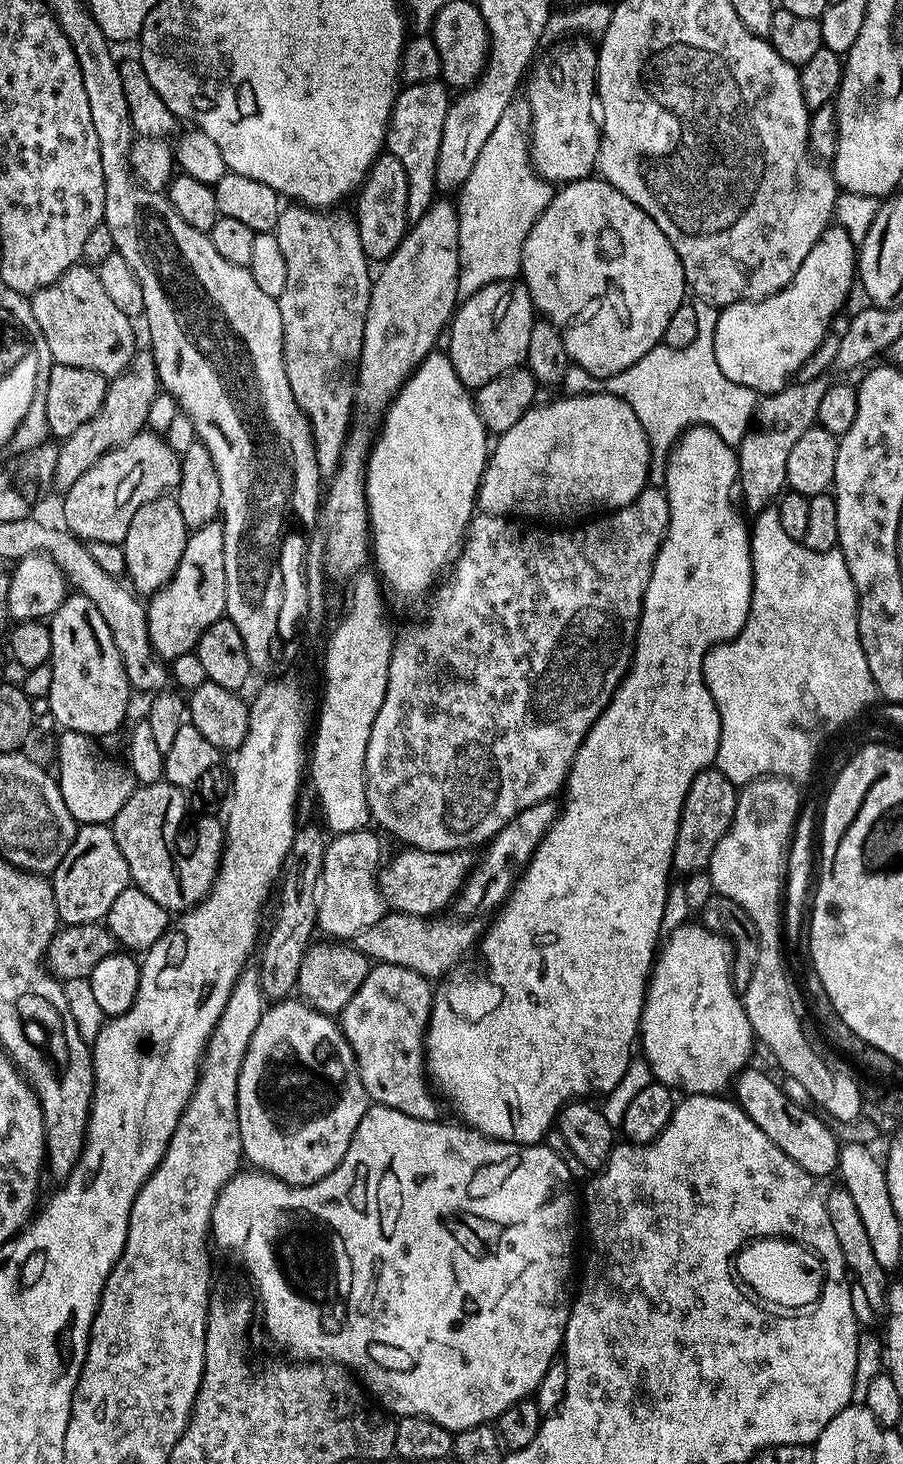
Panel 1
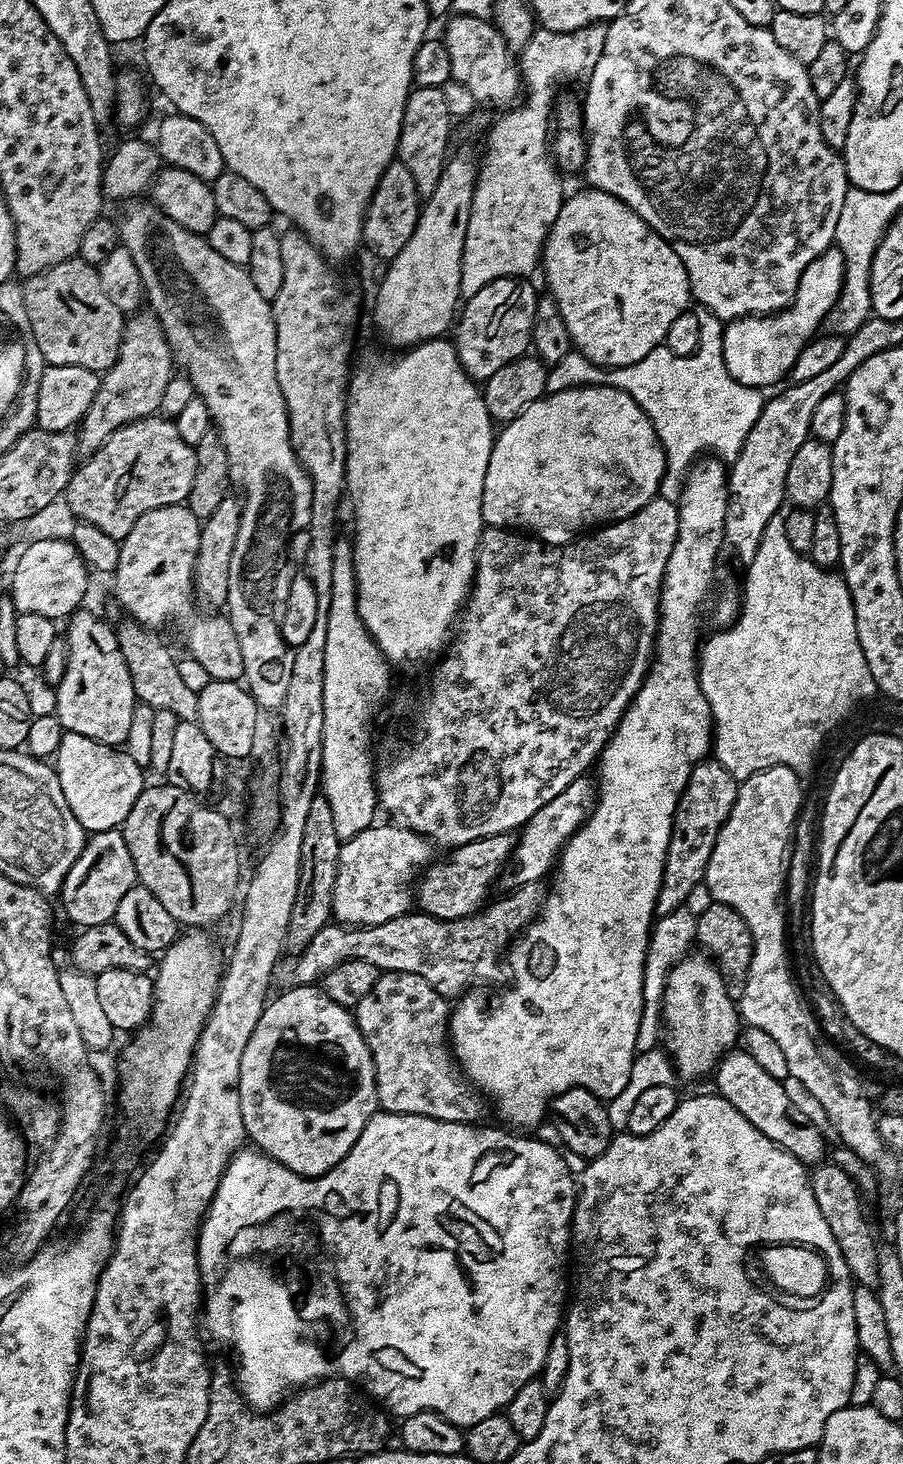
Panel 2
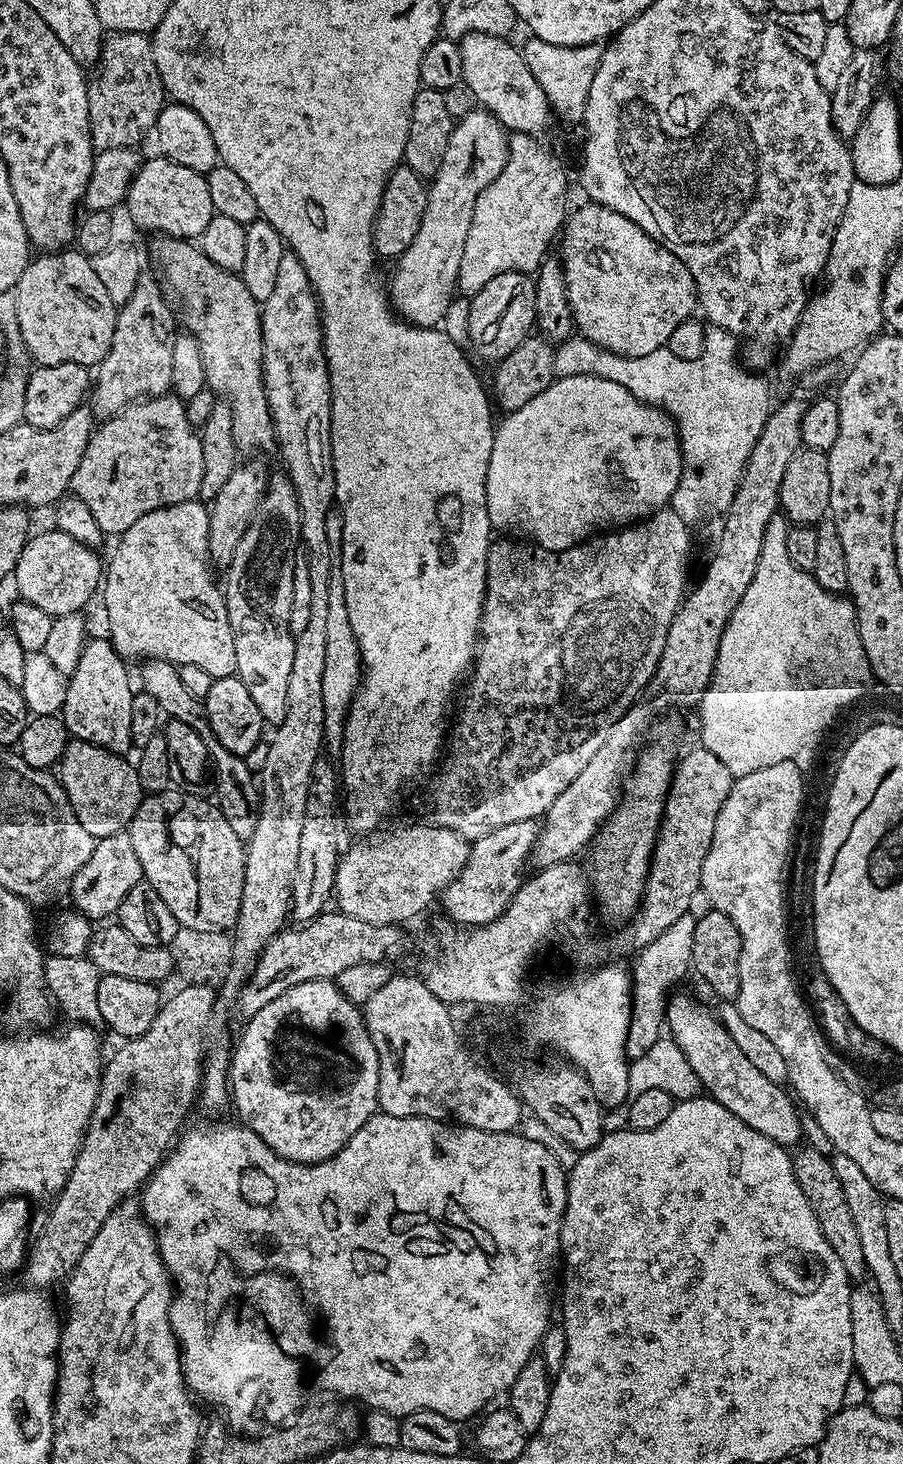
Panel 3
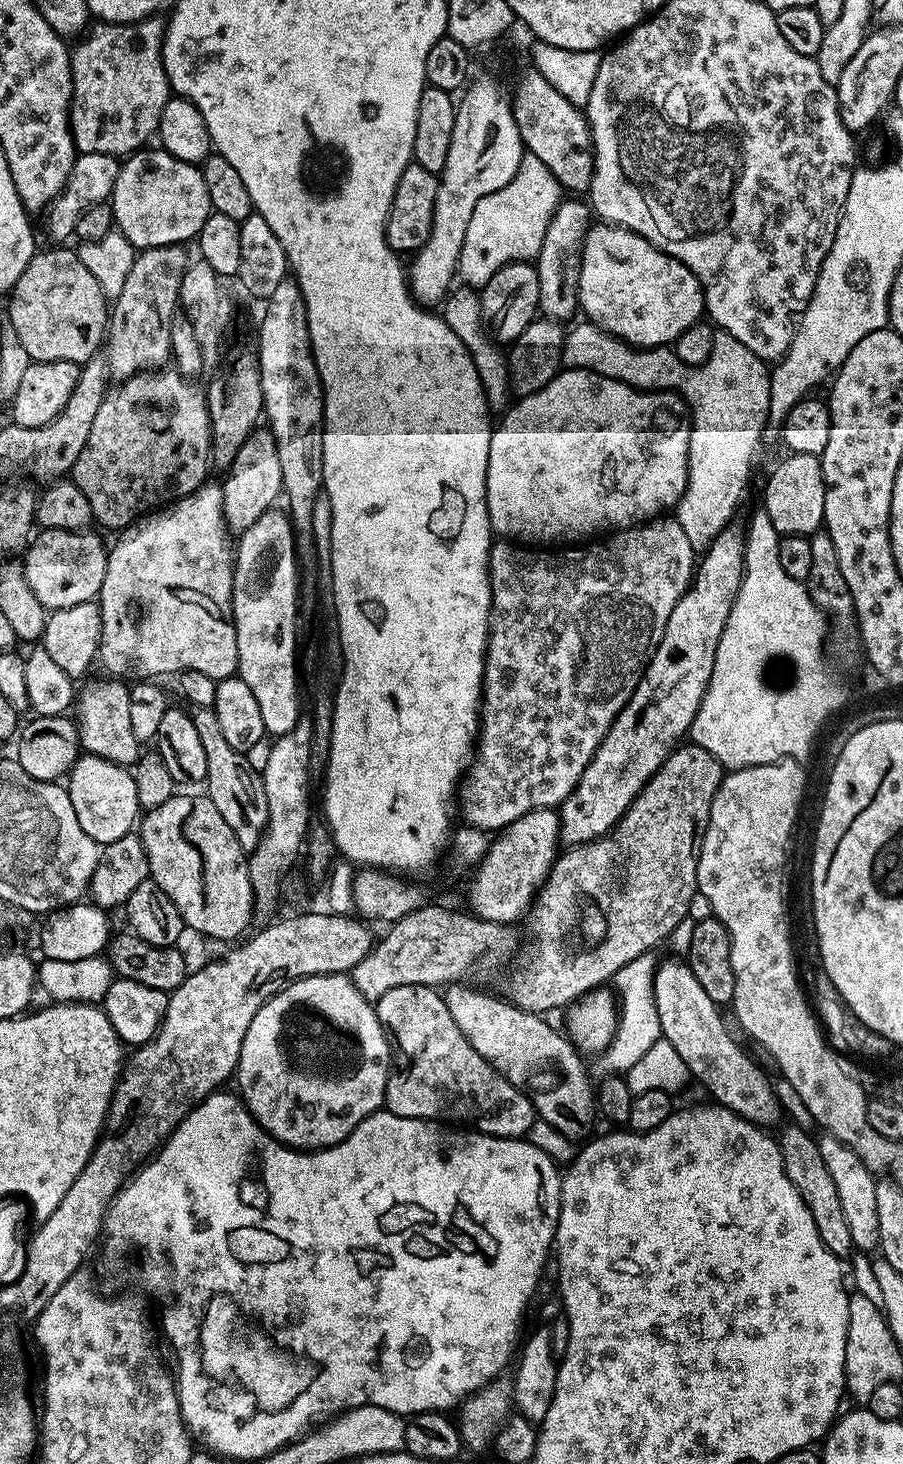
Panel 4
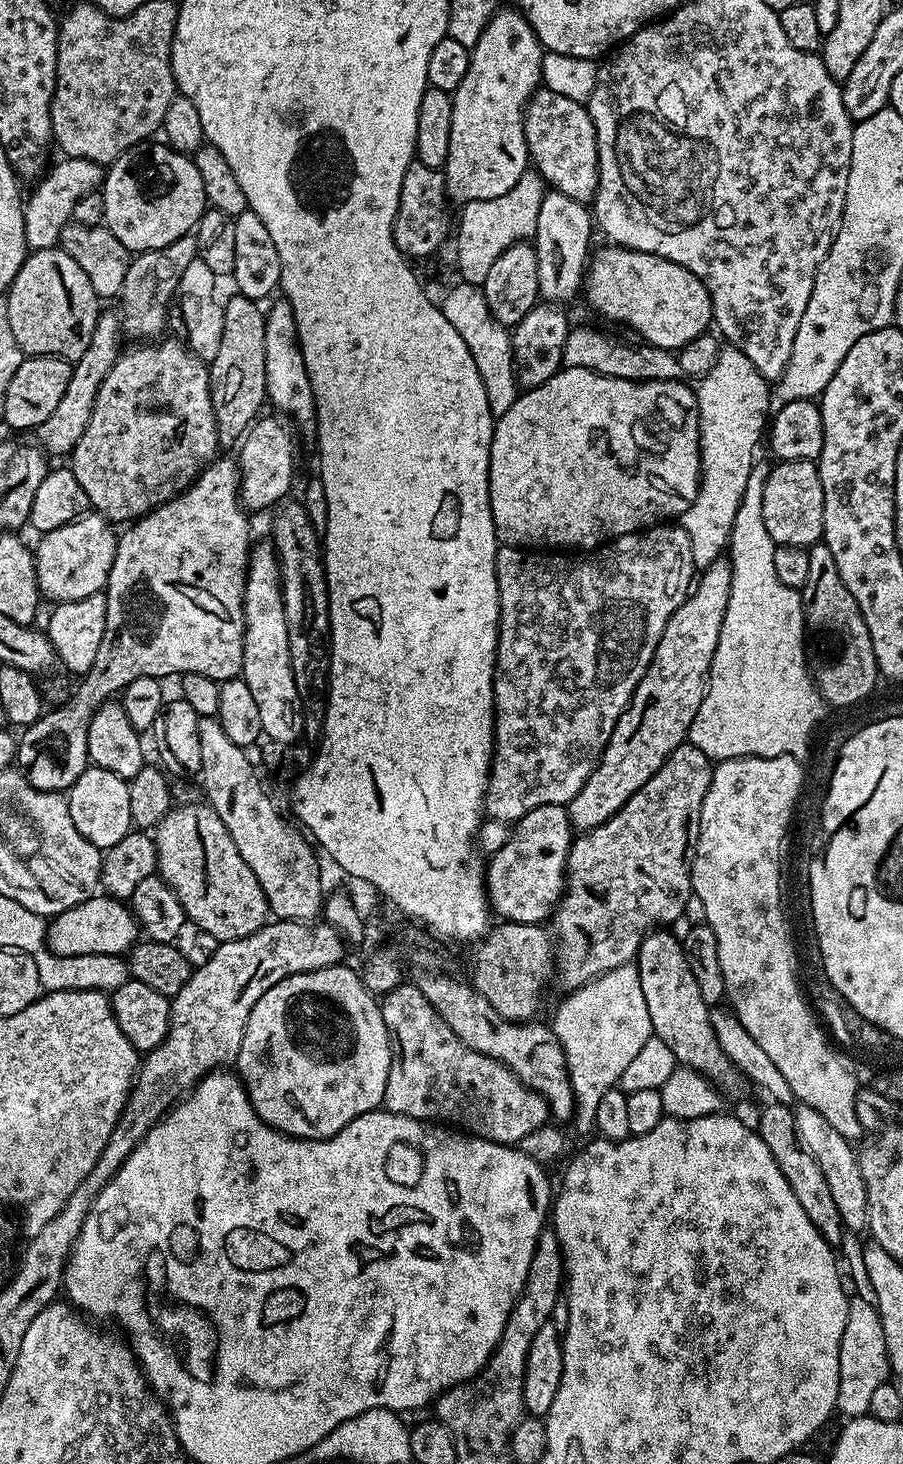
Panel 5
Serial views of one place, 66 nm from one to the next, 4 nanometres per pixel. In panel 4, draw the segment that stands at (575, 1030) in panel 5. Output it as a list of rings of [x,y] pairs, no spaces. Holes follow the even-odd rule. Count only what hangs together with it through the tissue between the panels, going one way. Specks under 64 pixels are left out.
[[[653,953],[639,955],[612,979],[617,997],[618,1013],[615,1034],[607,1048],[597,1057],[598,1068],[603,1075],[626,1074],[635,1063],[662,1038],[658,1008],[654,1005],[654,974],[658,967]]]

